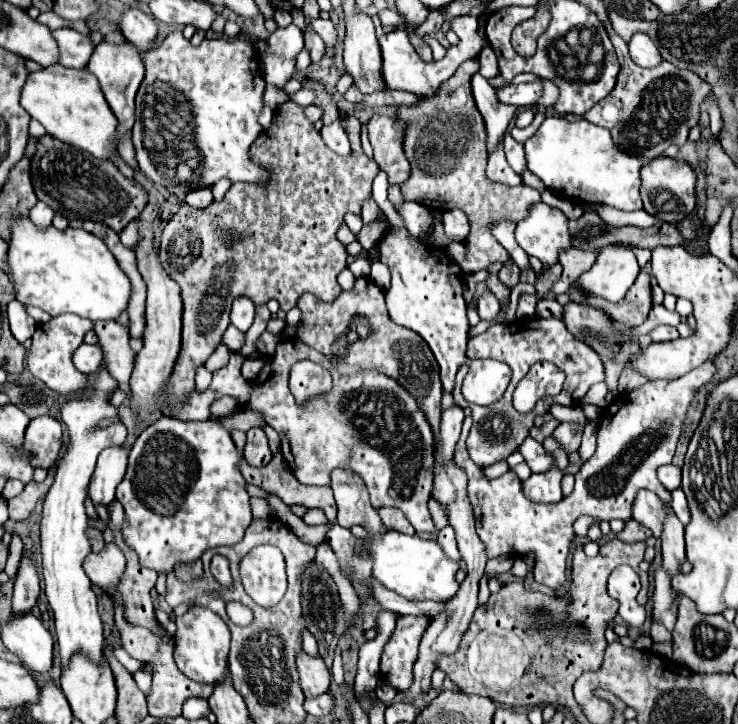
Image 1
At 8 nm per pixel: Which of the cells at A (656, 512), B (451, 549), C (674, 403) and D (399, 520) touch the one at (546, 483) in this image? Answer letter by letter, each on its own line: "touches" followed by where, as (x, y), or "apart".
A: apart
B: apart
C: touches (534, 501)
D: apart

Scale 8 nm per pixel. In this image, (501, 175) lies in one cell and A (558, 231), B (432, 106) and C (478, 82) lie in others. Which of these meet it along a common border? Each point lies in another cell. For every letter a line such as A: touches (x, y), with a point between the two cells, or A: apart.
A: apart
B: touches (498, 182)
C: touches (495, 150)

